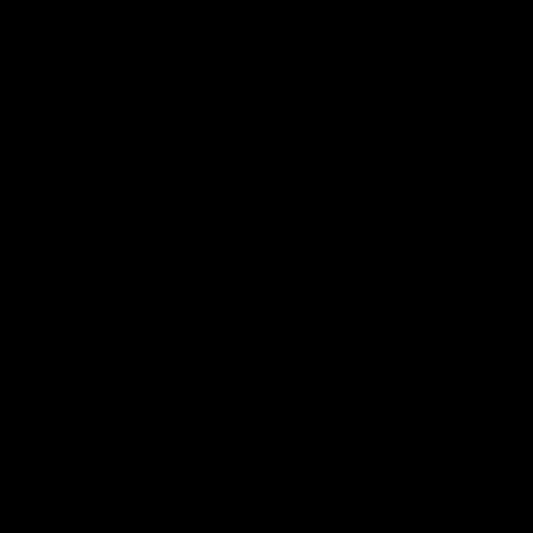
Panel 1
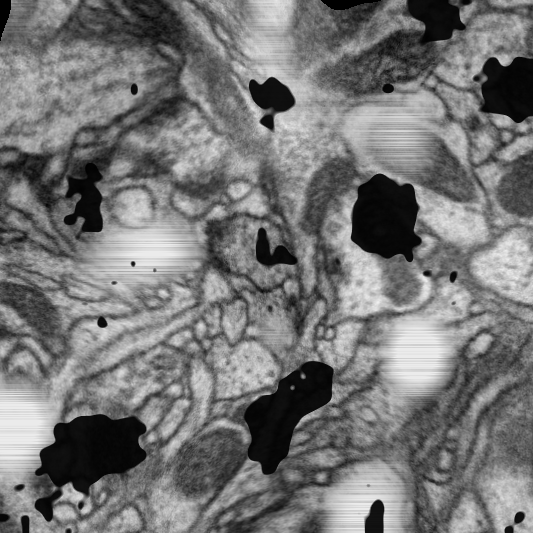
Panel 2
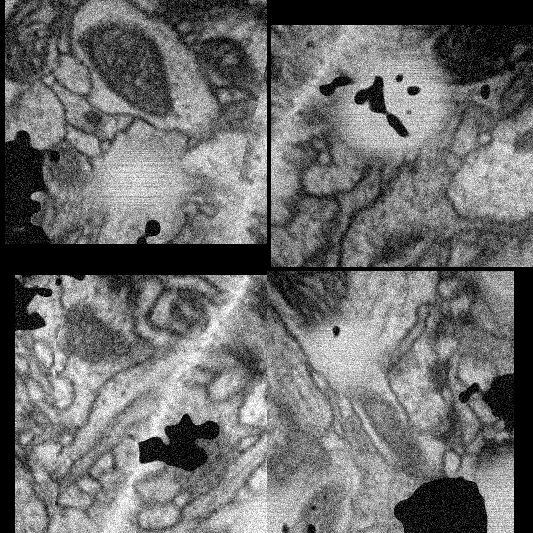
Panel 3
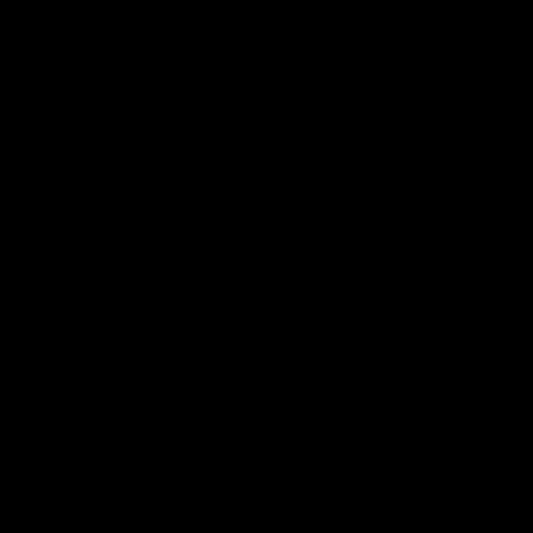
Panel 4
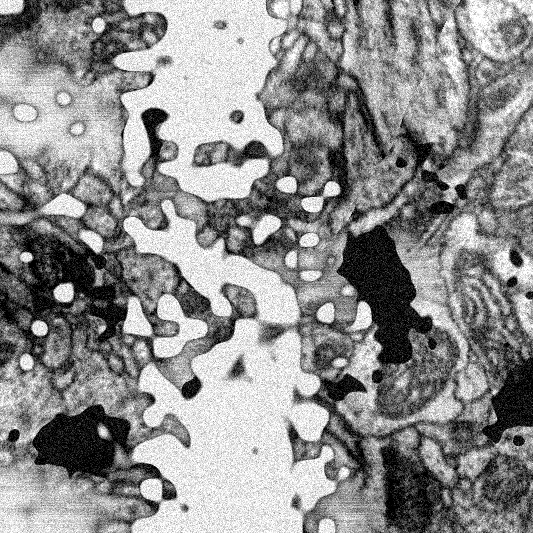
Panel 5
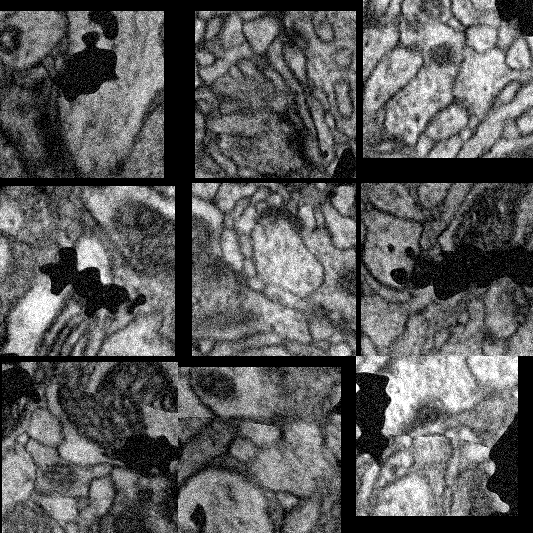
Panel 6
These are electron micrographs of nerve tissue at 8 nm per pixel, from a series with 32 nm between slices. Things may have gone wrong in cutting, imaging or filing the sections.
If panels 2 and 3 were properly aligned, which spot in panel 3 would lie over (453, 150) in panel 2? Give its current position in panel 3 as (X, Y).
(121, 101)

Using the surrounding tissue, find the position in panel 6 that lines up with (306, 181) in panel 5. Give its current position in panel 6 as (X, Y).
(242, 156)

